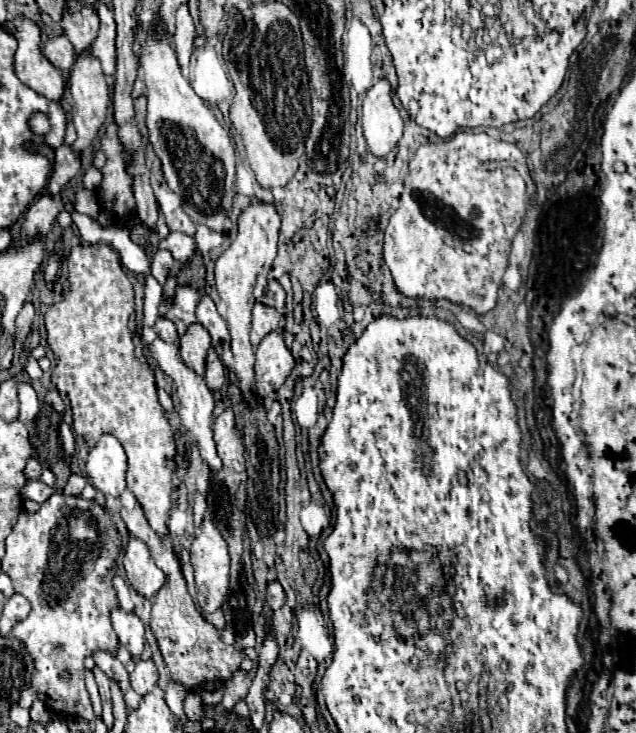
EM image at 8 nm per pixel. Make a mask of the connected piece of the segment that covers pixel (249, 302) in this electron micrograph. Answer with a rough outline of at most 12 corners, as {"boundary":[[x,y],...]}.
{"boundary":[[275,203],[237,217],[237,237],[215,263],[227,305],[231,369],[247,399],[255,351],[251,309],[277,255]]}

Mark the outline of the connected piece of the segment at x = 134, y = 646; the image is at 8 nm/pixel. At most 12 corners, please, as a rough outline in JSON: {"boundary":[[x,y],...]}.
{"boundary":[[111,609],[119,643],[137,657],[145,645],[145,627],[135,613]]}

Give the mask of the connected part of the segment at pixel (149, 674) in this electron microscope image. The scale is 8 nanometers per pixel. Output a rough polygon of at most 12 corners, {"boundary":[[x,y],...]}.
{"boundary":[[137,661],[131,687],[145,695],[157,685],[153,661]]}

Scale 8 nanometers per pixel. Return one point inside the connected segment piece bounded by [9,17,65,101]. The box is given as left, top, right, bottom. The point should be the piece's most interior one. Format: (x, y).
(32, 68)

